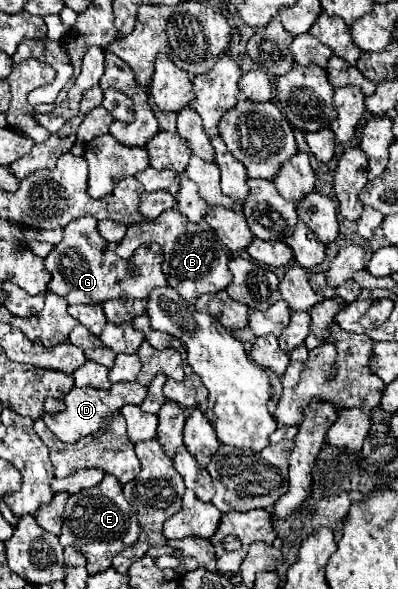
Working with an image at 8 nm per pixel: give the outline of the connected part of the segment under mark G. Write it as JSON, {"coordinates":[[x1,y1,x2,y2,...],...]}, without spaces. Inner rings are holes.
{"coordinates":[[83,216,83,218,75,220,75,222,71,222,71,224,67,224,63,240,45,258,45,268,51,272,49,290,59,294,61,298,65,298,67,304,103,304,107,300,119,300,119,298,127,298,127,300,137,298,139,300,139,298,149,296,151,288,167,284,167,280,165,280,163,272,161,272,163,254,161,254,159,244,143,244,143,246,139,246,131,260,123,260,115,252,107,252,105,246,107,246,107,242,99,236,95,218]]}

